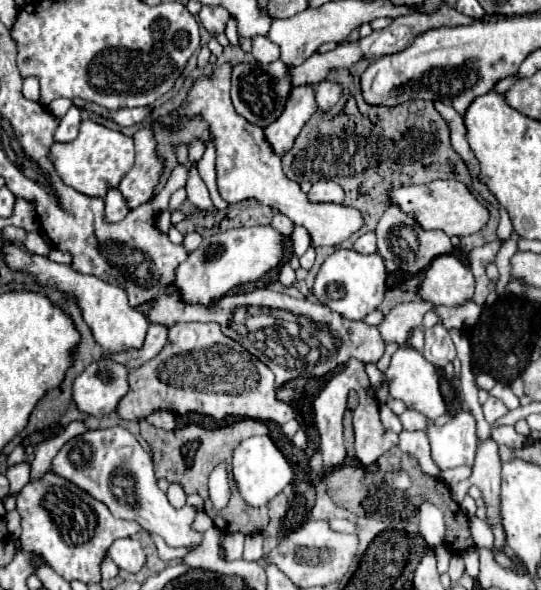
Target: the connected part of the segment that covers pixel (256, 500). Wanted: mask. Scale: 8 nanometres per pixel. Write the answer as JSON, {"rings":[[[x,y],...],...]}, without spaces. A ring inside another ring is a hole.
{"rings":[[[269,435],[249,437],[245,443],[241,443],[233,453],[233,473],[237,487],[245,501],[253,507],[267,505],[275,495],[279,495],[295,477],[291,463],[285,459],[285,455],[277,449],[273,439]]]}

